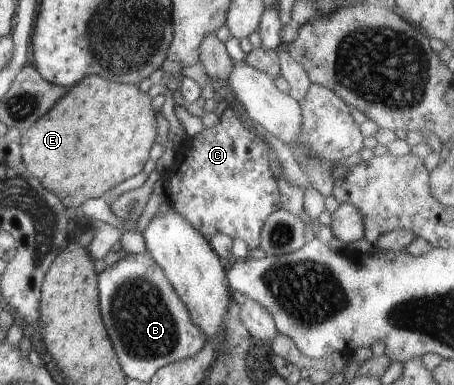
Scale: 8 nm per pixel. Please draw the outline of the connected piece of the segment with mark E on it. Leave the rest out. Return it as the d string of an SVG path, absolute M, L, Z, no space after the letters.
M89 75L69 88L17 142L28 173L74 213L83 201L105 198L116 185L144 169L158 135L156 129L152 99L139 86Z

